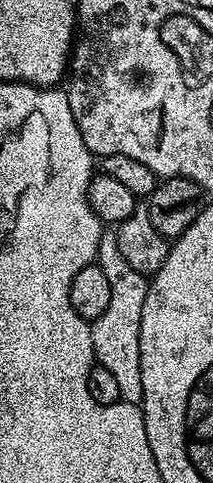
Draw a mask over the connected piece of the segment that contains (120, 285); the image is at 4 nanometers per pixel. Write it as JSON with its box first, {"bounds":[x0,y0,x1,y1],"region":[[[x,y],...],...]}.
{"bounds":[91,236,149,405],"region":[[[102,236],[95,262],[107,275],[107,287],[111,287],[111,300],[107,303],[107,311],[91,322],[91,343],[96,364],[107,367],[119,387],[121,400],[140,405],[143,399],[143,371],[139,367],[139,331],[143,319],[143,303],[147,299],[149,281],[135,267],[127,264],[127,259],[119,252],[116,236]]]}

